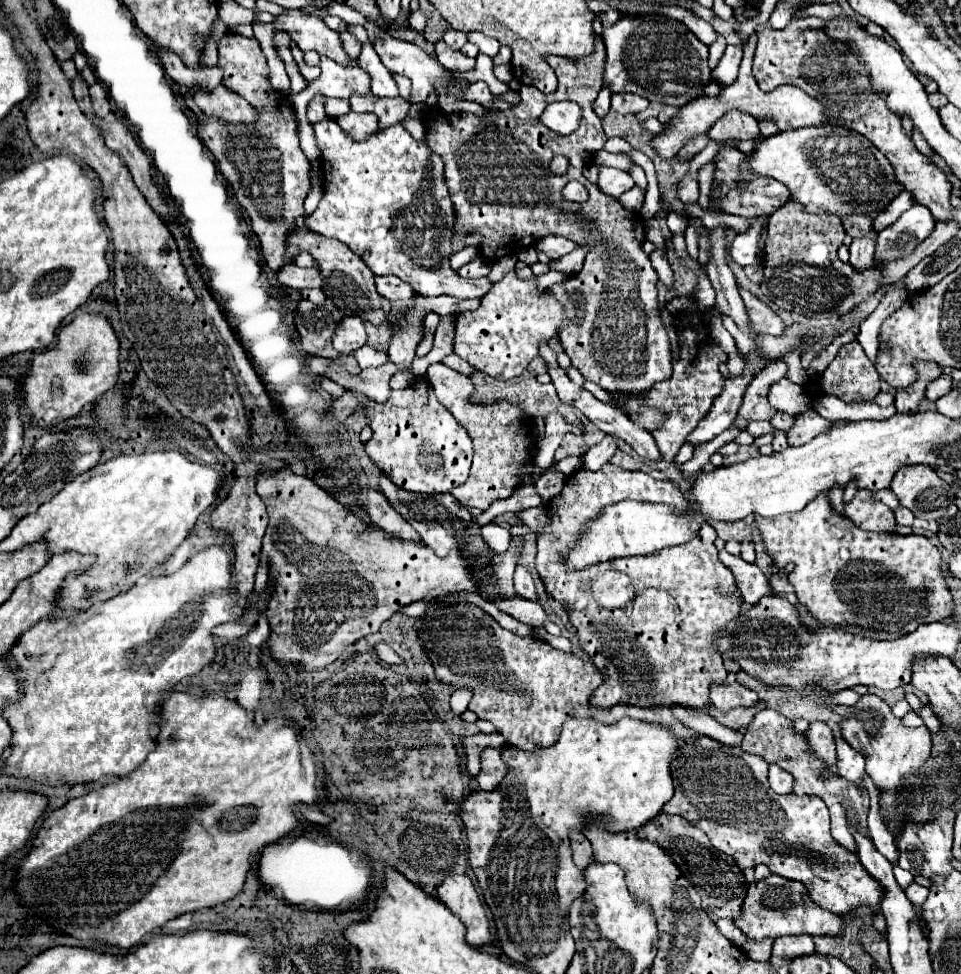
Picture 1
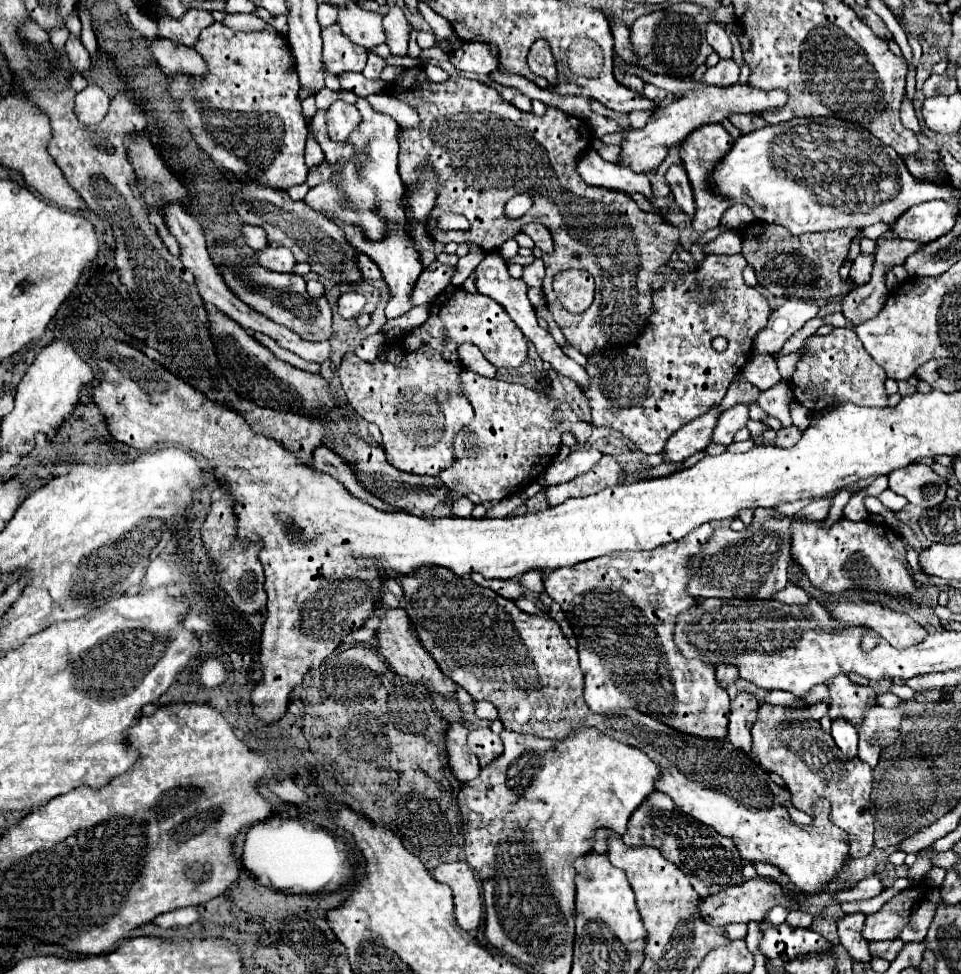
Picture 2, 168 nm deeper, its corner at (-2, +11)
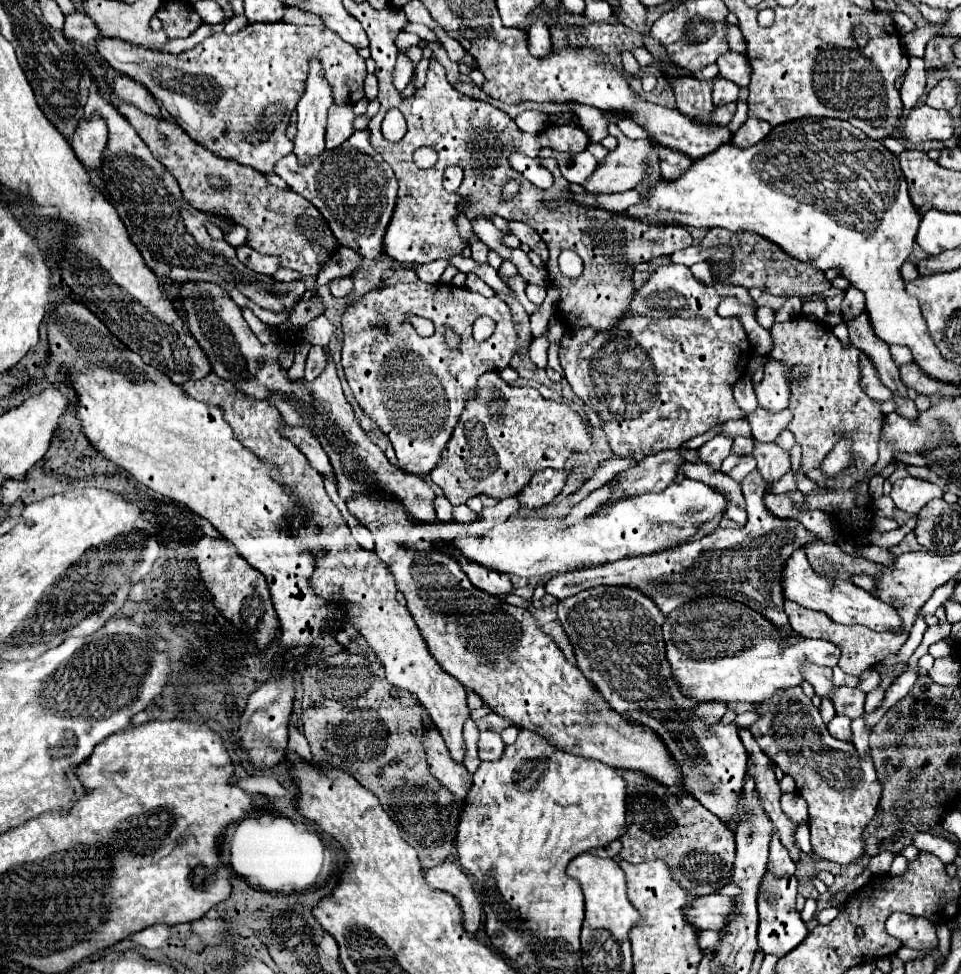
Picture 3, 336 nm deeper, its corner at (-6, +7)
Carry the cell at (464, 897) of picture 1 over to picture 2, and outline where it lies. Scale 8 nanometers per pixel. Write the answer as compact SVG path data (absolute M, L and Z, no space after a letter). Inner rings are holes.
M464 861L444 863L432 869L432 877L454 891L454 913L458 925L464 931L476 929L482 917L482 899L470 865Z

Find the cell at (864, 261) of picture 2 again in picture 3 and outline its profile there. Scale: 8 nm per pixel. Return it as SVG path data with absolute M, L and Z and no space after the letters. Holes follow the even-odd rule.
M848 287L844 293L844 301L842 301L844 317L856 317L856 313L862 313L864 307L866 307L864 293L856 287Z

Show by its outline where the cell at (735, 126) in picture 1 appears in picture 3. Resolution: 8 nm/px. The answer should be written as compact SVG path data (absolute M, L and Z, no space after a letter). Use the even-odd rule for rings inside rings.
M746 119L746 123L732 137L732 143L738 147L750 147L750 145L762 141L770 129L772 127L768 123L760 123L758 119Z

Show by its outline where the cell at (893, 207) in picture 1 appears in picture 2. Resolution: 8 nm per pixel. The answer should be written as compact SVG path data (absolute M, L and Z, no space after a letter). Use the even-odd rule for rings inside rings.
M879 223L874 224L871 226L868 226L862 230L862 235L857 235L854 239L858 242L861 241L862 238L869 238L871 240L876 240L879 237L881 237L886 231L888 231L890 228L885 223Z

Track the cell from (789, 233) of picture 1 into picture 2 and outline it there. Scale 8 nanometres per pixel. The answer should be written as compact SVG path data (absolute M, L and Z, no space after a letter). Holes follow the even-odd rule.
M754 221L738 231L742 237L742 255L756 271L758 285L766 287L776 297L800 297L800 299L830 299L844 295L852 289L850 281L838 277L838 267L843 264L850 248L845 230L826 231L814 235L788 235L782 225L768 225Z

